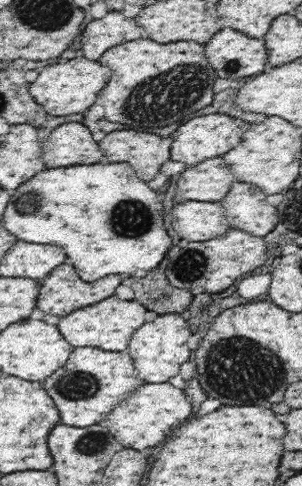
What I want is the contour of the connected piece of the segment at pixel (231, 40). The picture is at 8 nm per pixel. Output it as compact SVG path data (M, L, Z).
M221 29L205 45L207 59L219 77L241 79L263 73L267 49L263 39L251 39L233 29Z

